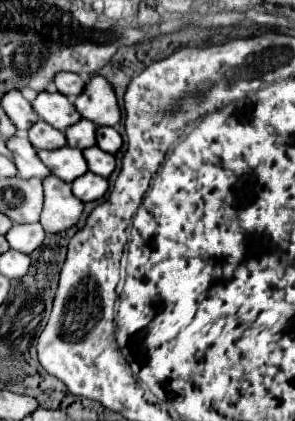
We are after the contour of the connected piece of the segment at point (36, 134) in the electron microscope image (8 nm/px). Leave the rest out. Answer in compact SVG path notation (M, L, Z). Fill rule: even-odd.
M38 120L30 130L28 130L28 138L32 142L32 146L36 150L58 150L62 146L66 146L66 138L60 130L50 128L50 124L46 124L44 120Z

